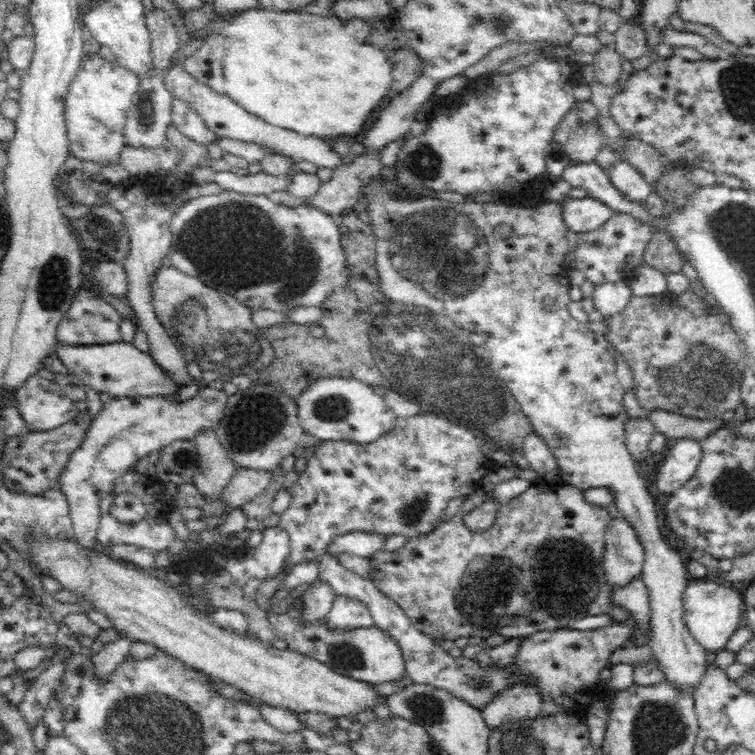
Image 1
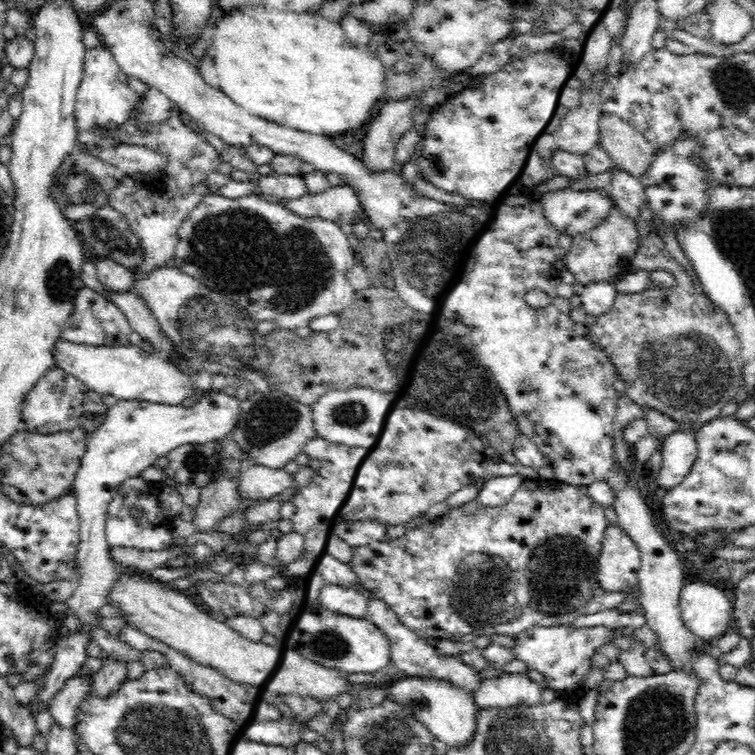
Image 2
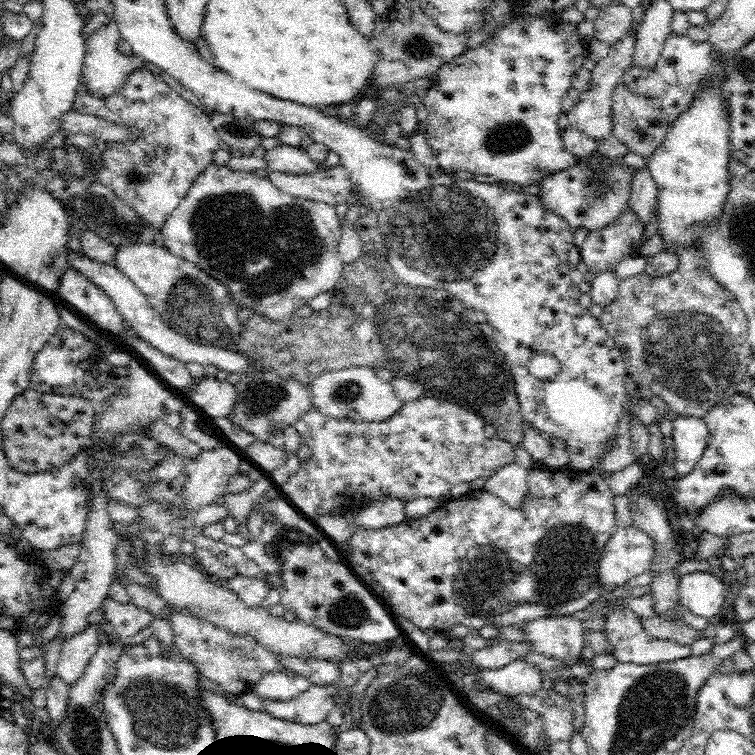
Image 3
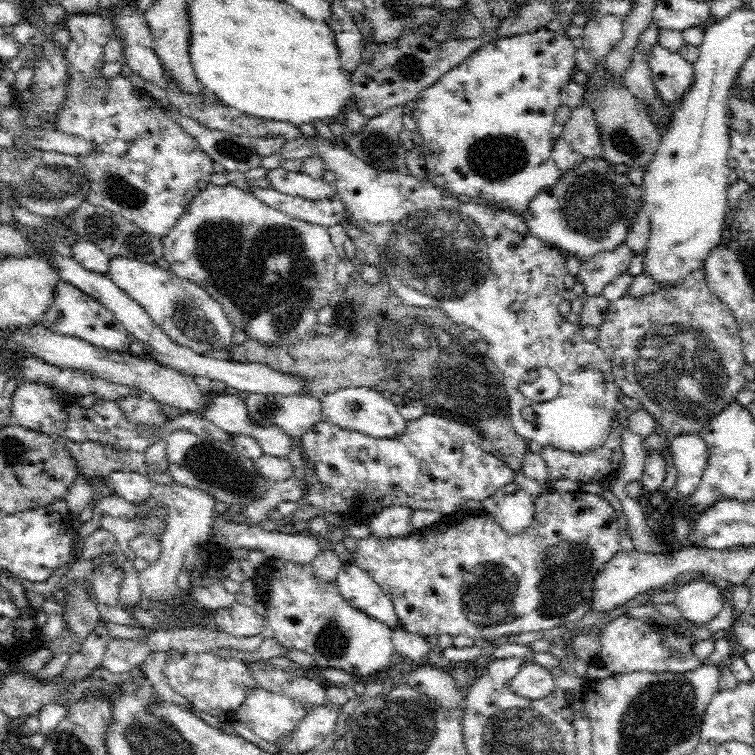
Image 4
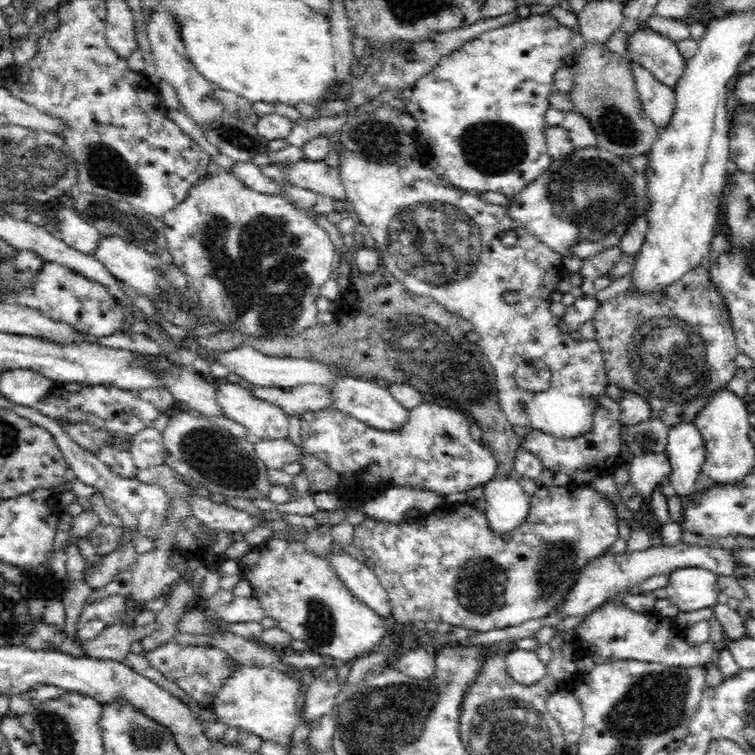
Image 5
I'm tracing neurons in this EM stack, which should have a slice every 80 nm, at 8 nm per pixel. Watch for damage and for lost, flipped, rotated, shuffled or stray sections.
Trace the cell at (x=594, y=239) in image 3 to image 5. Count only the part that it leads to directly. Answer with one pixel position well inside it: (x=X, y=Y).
(x=593, y=268)

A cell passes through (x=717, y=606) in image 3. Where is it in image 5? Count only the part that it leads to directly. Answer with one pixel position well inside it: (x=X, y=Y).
(x=689, y=589)

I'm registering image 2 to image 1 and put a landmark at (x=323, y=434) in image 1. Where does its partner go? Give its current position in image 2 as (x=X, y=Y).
(x=333, y=439)

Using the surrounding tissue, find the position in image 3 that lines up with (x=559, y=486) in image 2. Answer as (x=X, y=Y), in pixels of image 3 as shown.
(x=567, y=472)

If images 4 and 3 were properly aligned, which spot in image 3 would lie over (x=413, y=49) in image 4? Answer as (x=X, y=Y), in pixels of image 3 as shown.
(x=421, y=28)

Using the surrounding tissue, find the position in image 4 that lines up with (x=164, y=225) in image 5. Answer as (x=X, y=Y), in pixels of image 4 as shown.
(x=168, y=239)

